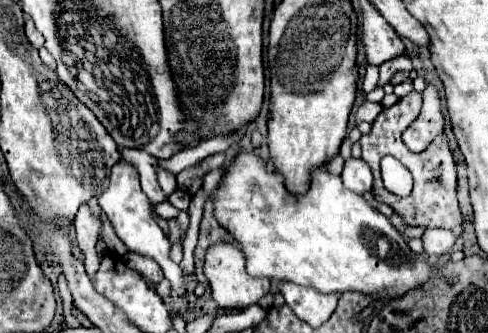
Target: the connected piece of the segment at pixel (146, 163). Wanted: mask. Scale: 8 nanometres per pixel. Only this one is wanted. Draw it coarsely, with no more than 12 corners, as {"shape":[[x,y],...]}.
{"shape":[[119,149],[141,177],[153,205],[167,197],[157,183],[157,159],[143,149]]}

